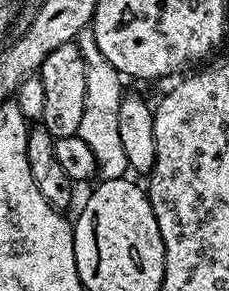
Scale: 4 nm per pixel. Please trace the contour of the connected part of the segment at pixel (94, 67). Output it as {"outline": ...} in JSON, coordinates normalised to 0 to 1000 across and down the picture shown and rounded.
{"outline":[[[371,93],[362,110],[345,110],[328,151],[349,165],[367,199],[367,230],[380,234],[376,354],[332,464],[397,509],[402,536],[424,557],[428,601],[450,619],[550,608],[563,567],[520,457],[520,357],[546,316],[528,289],[537,285],[533,258],[432,175],[402,93]]]}

